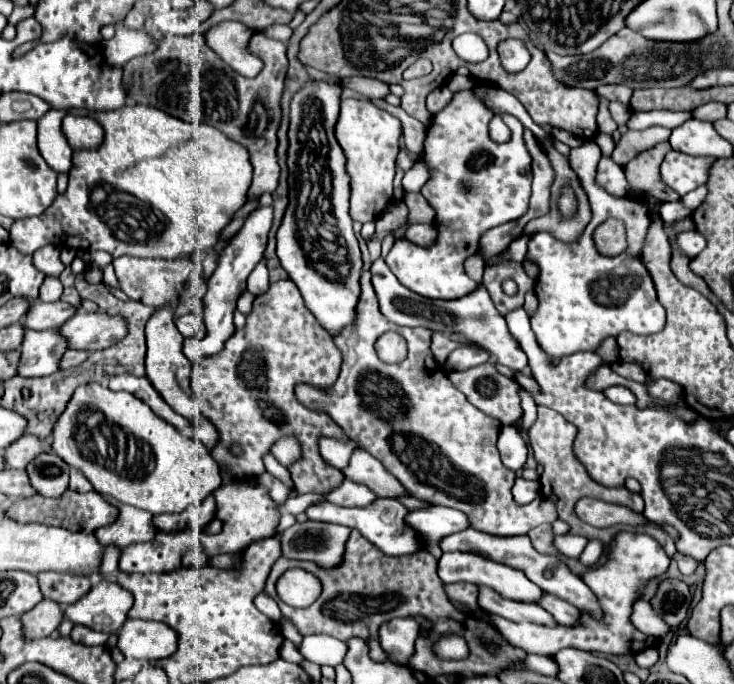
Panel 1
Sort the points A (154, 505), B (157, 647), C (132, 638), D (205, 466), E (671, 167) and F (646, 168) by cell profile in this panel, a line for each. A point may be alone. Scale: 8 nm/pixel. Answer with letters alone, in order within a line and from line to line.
A D
B C
E
F

